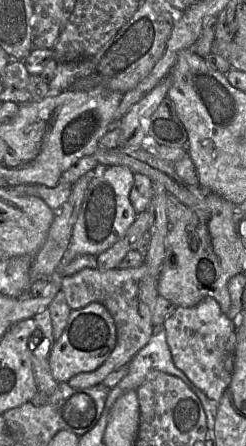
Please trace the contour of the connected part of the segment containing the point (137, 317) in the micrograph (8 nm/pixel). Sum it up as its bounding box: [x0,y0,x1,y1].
[61,263,158,388]

